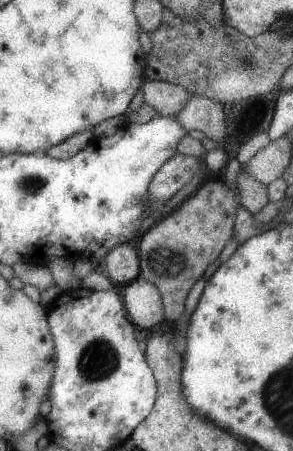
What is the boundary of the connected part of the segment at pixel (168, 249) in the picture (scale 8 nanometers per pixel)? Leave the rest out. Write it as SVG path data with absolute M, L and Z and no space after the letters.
M224 179L216 181L203 181L192 196L186 198L177 208L172 210L167 217L163 217L159 223L144 234L140 247L138 247L140 275L139 277L153 283L158 288L163 299L166 321L176 321L182 311L186 309L187 295L195 287L200 275L206 271L214 259L218 259L220 251L226 247L234 233L234 221L236 221L236 207L238 207L239 193L230 191L226 187Z

